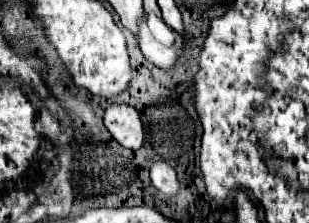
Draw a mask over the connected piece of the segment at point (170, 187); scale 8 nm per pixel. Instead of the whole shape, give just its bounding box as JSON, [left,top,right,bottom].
[150,161,178,195]

